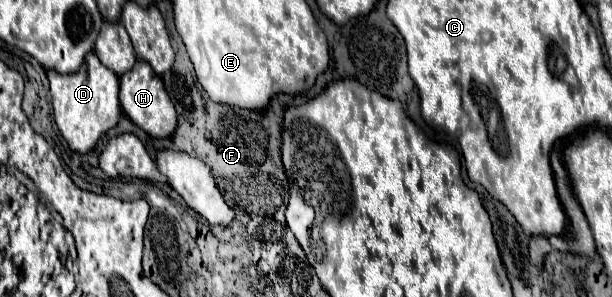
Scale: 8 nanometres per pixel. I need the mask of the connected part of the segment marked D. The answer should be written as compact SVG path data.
M90 52L74 74L60 74L56 70L48 70L48 82L50 82L50 96L52 96L52 108L54 108L54 120L58 124L60 134L66 138L72 150L86 154L90 152L100 136L108 132L112 126L116 126L120 116L120 102L118 102L118 76L100 64L98 56Z

